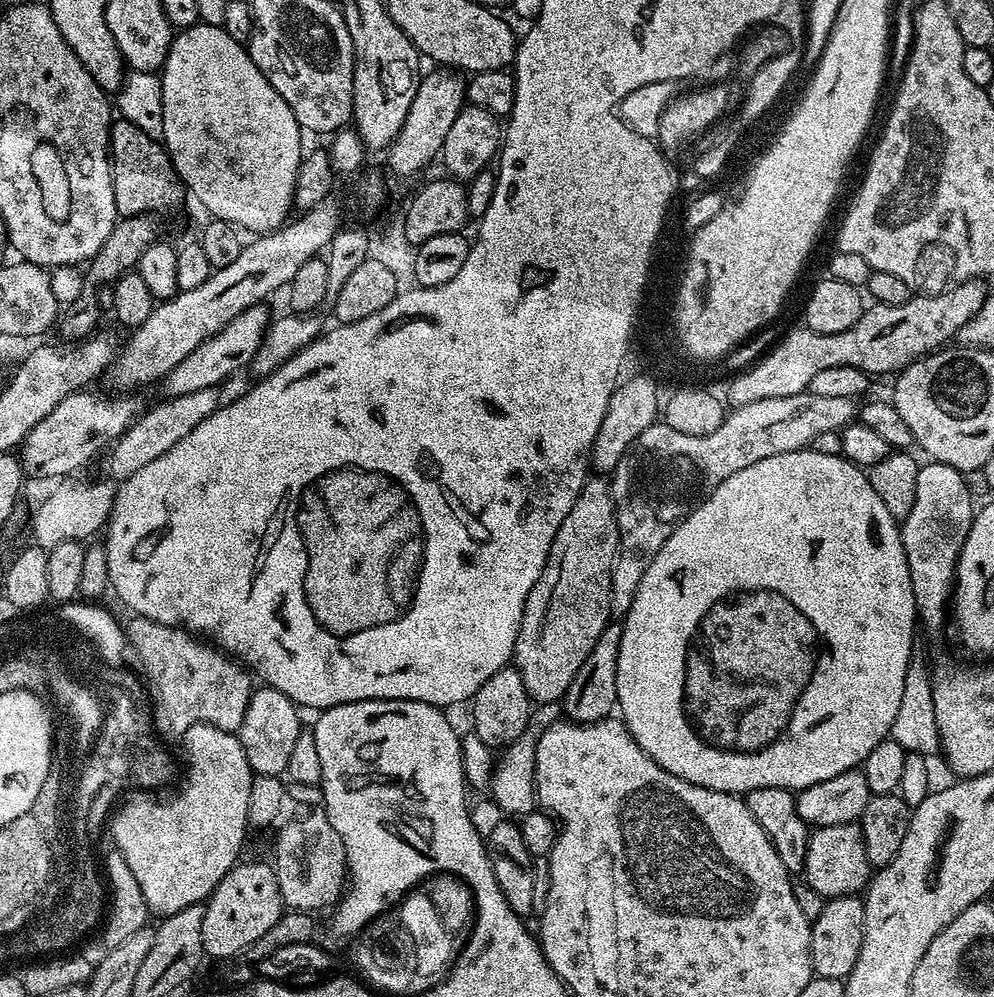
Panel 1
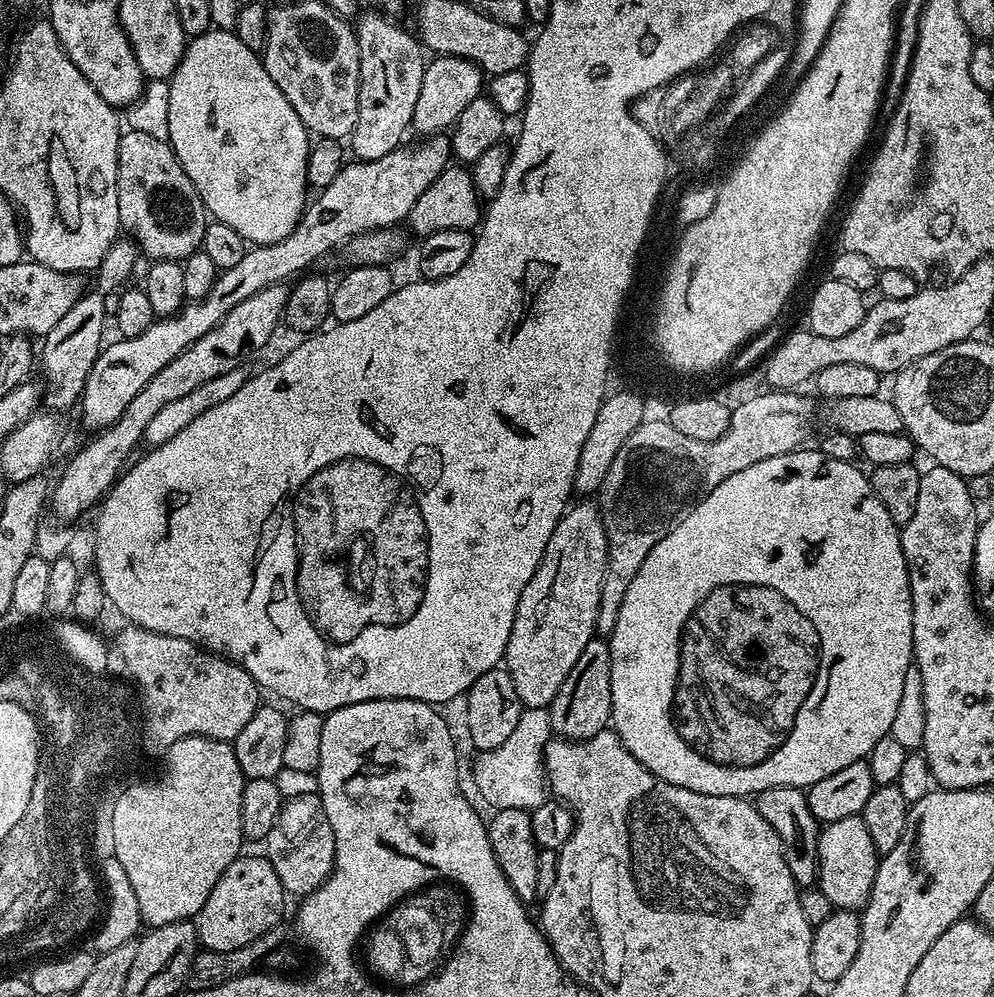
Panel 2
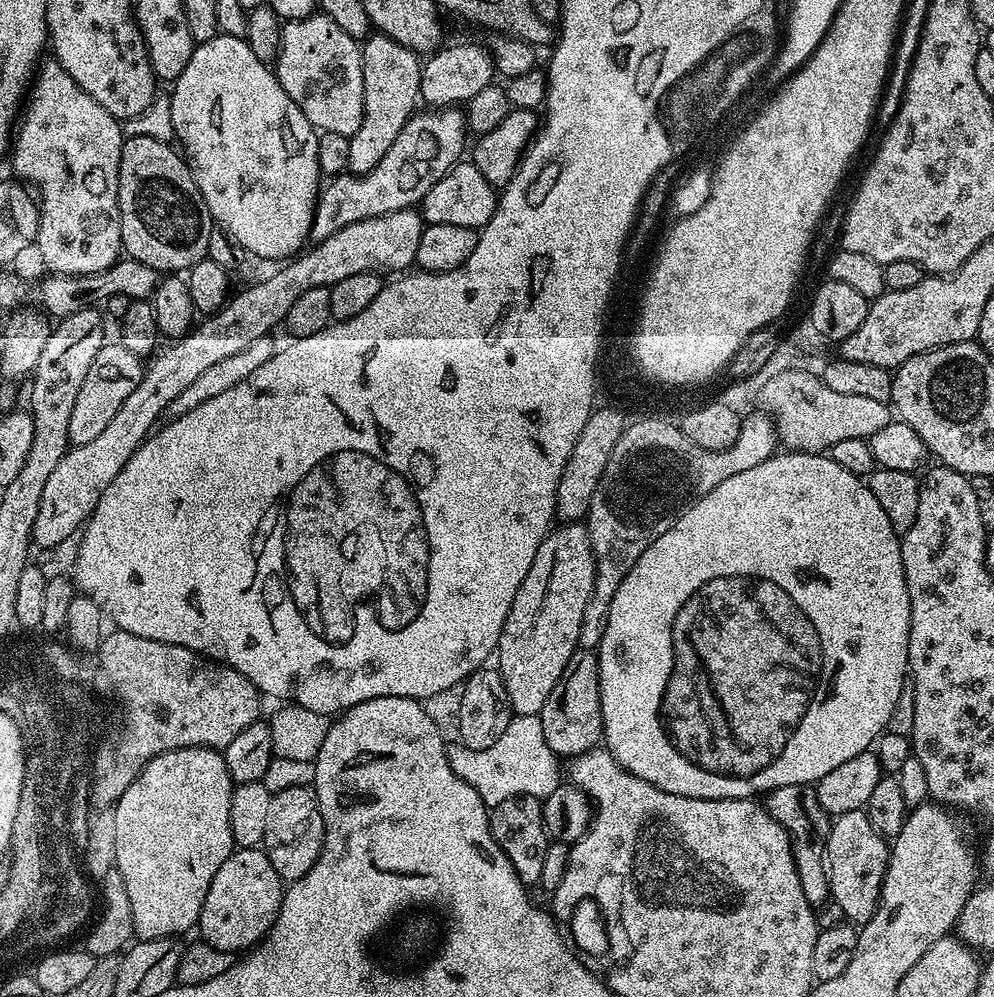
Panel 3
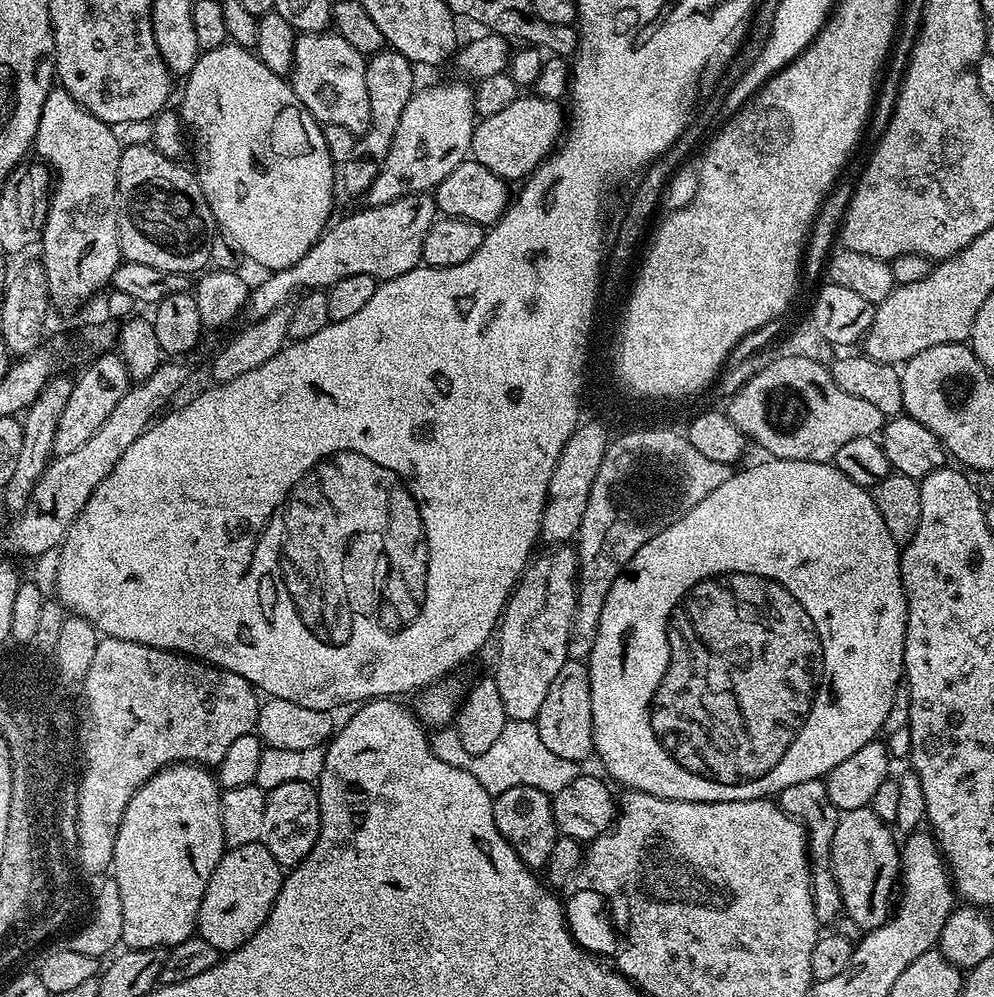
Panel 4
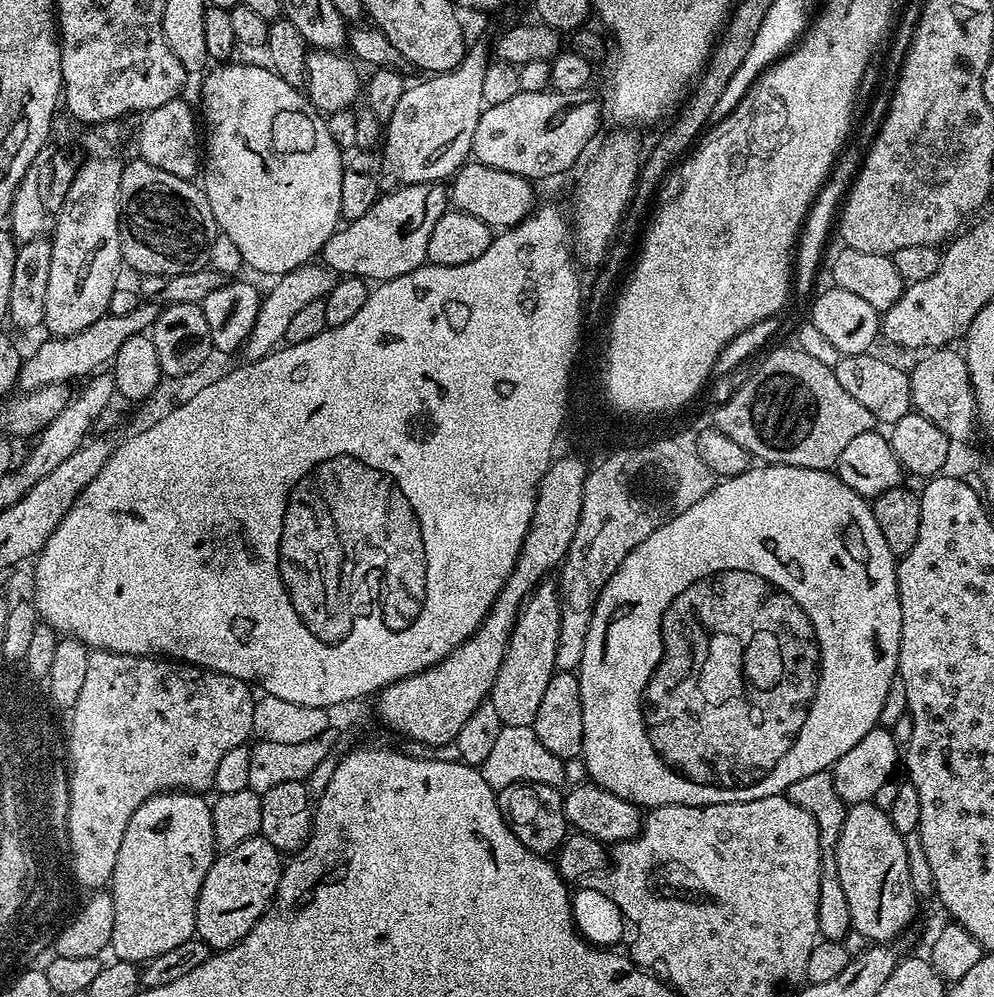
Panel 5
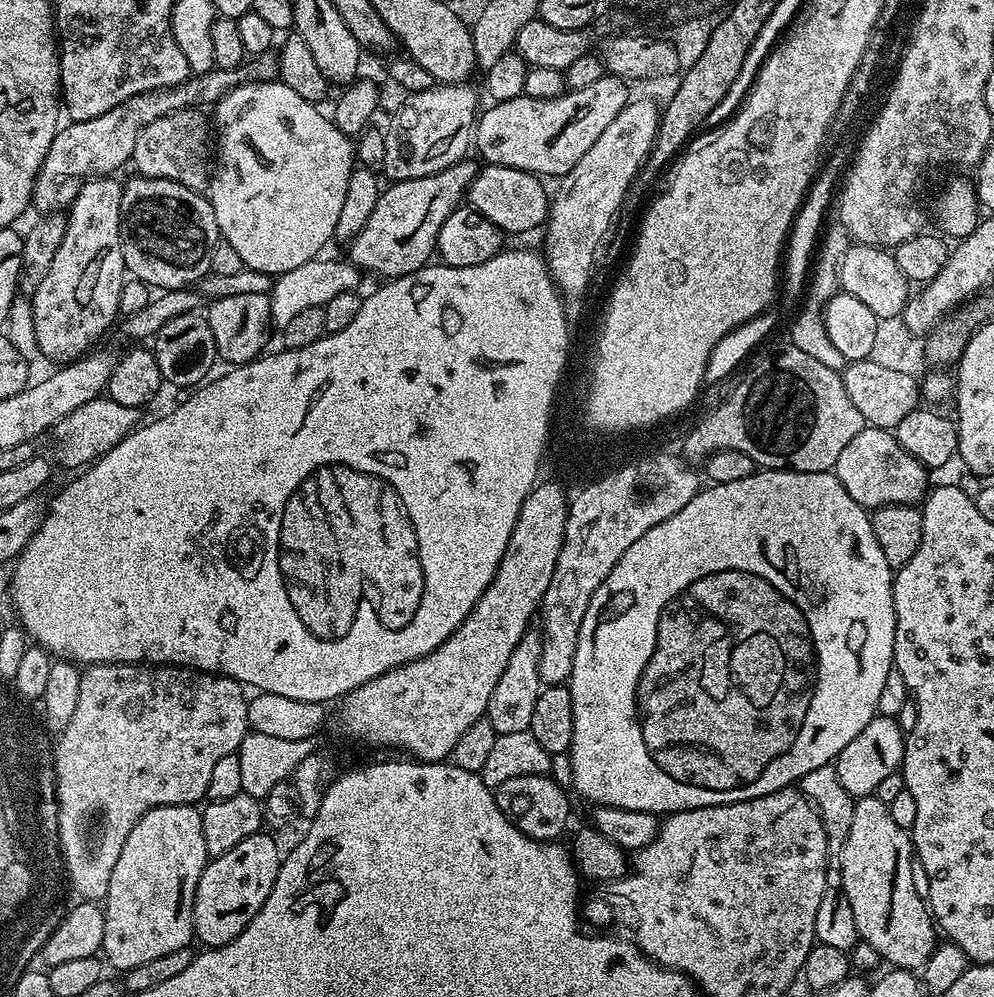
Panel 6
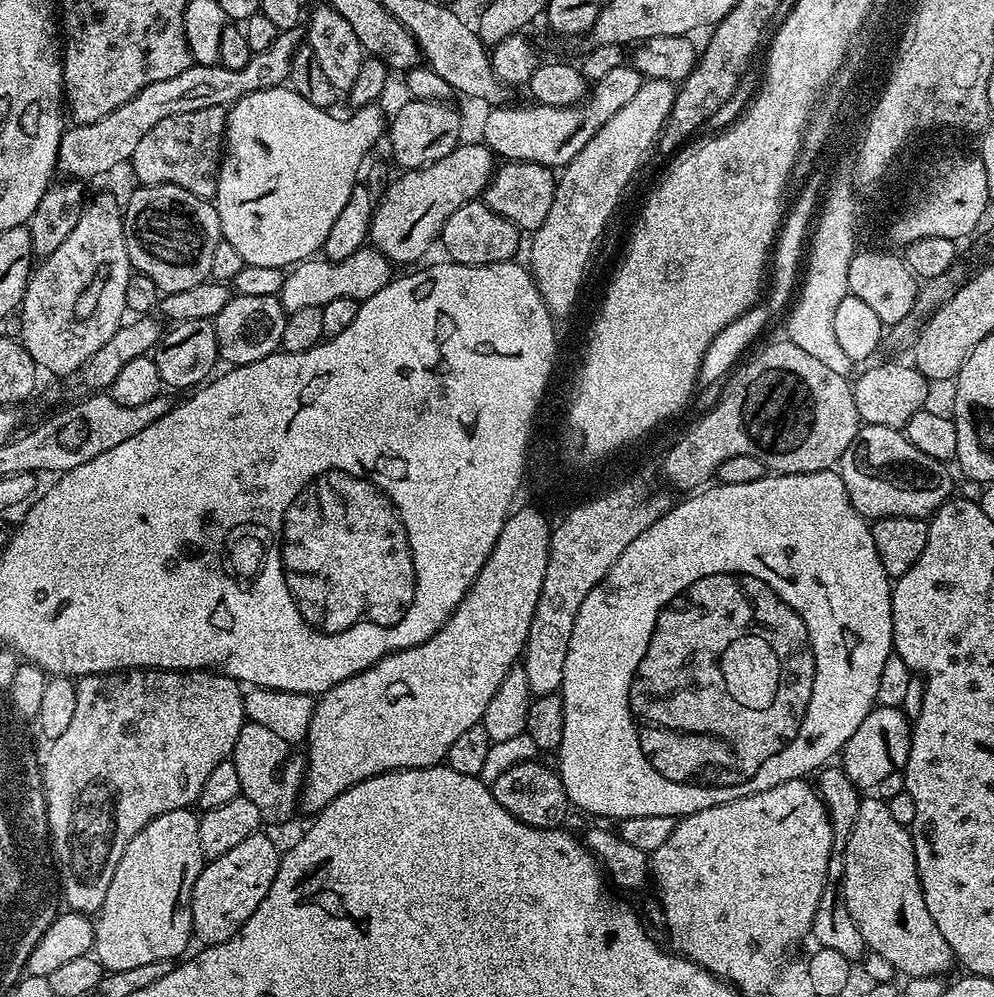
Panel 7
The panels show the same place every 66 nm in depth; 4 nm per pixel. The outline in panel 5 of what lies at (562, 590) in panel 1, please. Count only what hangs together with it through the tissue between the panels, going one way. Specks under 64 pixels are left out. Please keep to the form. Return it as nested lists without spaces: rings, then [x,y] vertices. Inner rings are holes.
[[[555,583],[537,584],[521,608],[514,630],[508,639],[498,678],[490,693],[490,703],[498,713],[501,725],[532,727],[538,705],[550,678],[557,672],[558,634],[560,633],[560,593]]]

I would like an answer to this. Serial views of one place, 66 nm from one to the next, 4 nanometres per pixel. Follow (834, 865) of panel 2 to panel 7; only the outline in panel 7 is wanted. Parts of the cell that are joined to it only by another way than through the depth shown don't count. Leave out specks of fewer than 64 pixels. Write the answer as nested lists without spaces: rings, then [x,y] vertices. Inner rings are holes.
[[[875,794],[865,795],[858,806],[858,818],[854,818],[854,826],[850,830],[844,851],[842,879],[844,905],[846,910],[850,910],[850,918],[854,918],[854,926],[858,926],[858,934],[862,934],[865,949],[882,954],[901,977],[940,976],[954,964],[946,938],[942,938],[934,918],[930,918],[930,910],[926,910],[926,898],[922,894],[918,878],[911,831],[893,819],[888,801],[878,799]]]

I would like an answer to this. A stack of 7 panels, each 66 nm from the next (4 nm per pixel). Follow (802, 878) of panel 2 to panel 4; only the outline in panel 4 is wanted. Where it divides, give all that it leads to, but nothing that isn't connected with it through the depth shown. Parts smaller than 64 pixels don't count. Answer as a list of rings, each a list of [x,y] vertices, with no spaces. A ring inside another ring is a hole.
[[[823,779],[794,782],[794,786],[786,786],[786,790],[778,794],[778,803],[782,811],[801,824],[804,827],[804,833],[808,835],[808,869],[812,875],[812,897],[816,921],[822,926],[835,925],[844,911],[844,903],[832,869],[832,843],[834,830],[842,814],[830,802]]]

